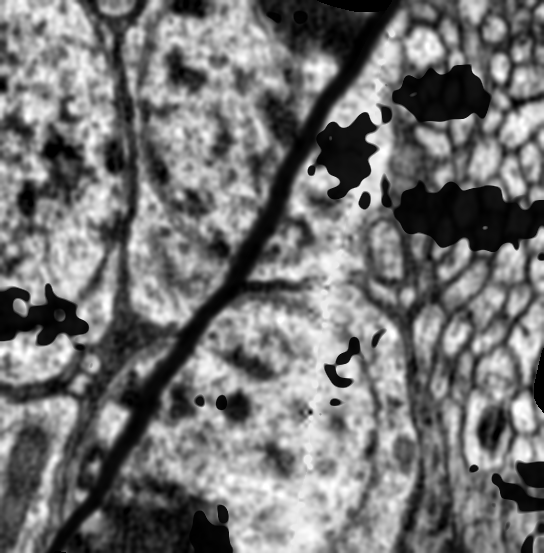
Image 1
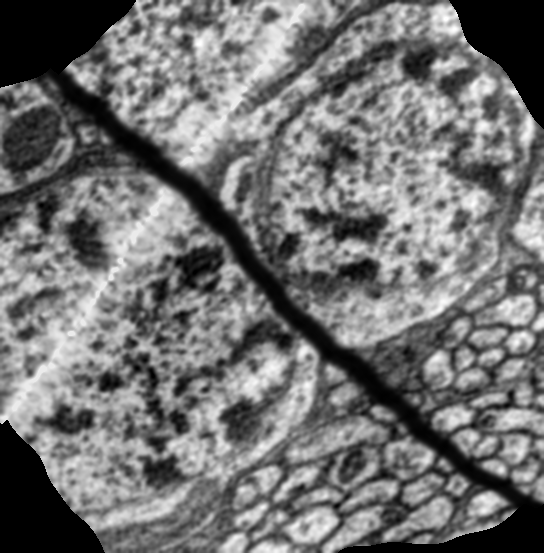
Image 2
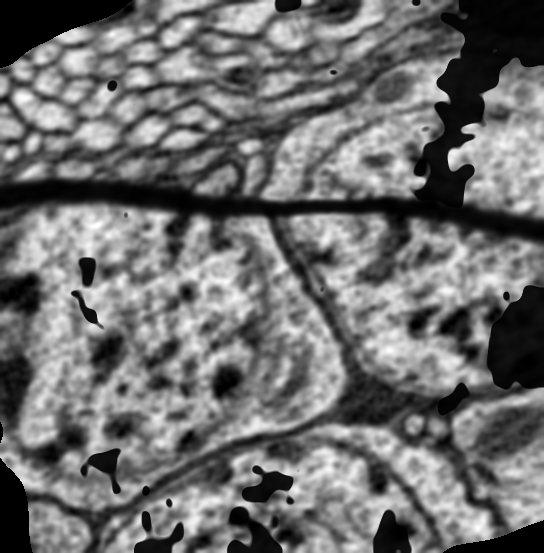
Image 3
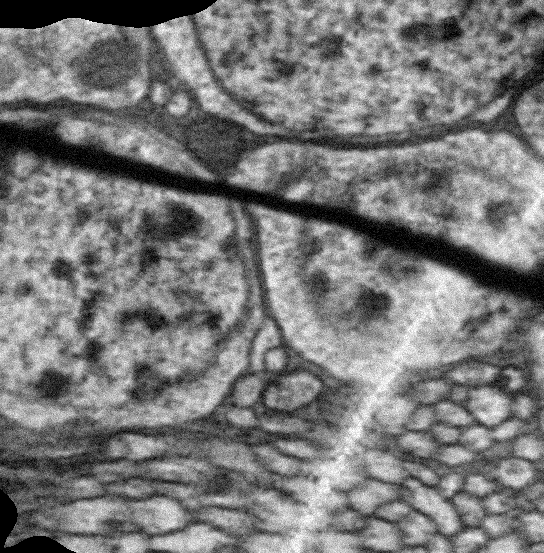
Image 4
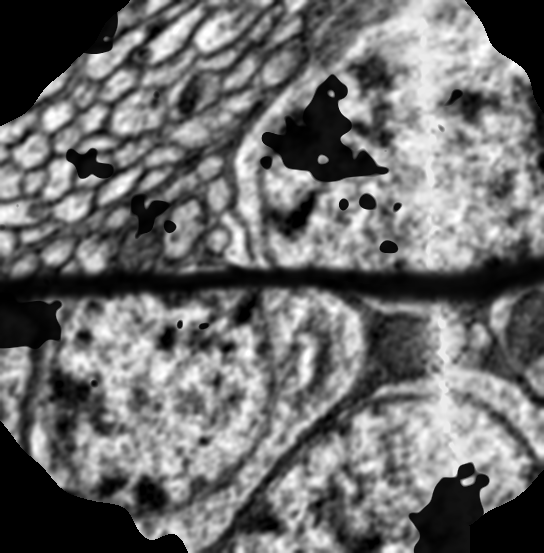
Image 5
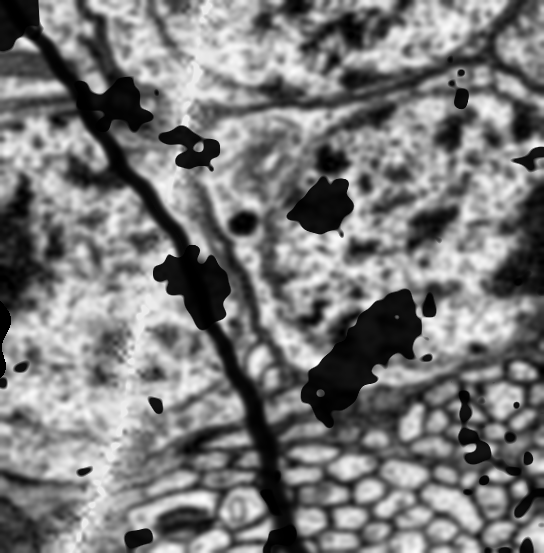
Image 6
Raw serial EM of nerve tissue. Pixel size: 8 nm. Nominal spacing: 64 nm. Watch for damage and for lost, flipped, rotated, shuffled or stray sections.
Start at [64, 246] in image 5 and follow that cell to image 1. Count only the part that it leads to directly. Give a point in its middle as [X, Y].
[462, 123]

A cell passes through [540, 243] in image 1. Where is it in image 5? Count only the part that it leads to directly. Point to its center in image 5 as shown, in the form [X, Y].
[95, 118]

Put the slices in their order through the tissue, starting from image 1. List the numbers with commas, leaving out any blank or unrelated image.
1, 6, 3, 4, 2, 5

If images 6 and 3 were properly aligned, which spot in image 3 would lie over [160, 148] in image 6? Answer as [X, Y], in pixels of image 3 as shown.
[394, 384]

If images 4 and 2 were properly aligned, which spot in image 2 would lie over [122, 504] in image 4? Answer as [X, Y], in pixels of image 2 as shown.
[281, 533]

